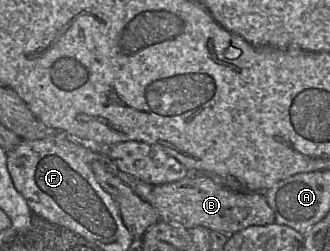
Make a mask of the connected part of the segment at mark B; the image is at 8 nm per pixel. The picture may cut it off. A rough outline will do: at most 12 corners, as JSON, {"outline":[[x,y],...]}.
{"outline":[[189,174],[153,186],[159,221],[232,235],[275,223],[265,192]]}

